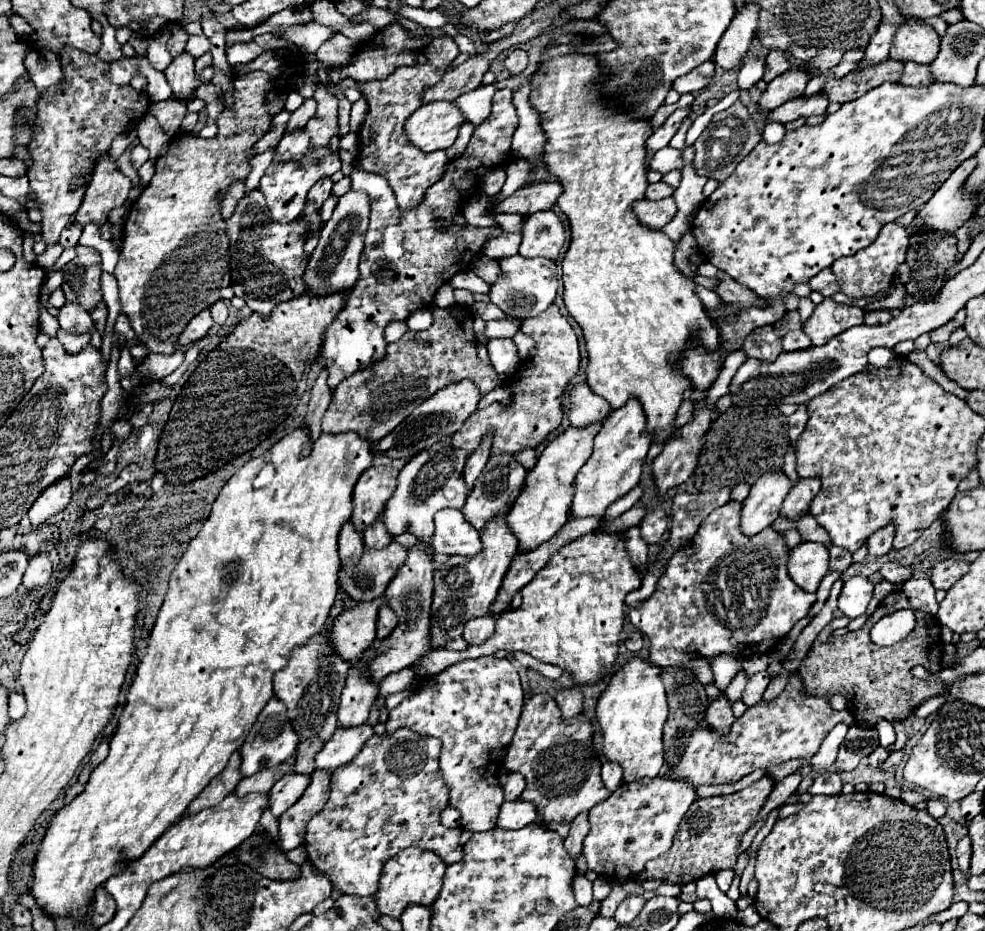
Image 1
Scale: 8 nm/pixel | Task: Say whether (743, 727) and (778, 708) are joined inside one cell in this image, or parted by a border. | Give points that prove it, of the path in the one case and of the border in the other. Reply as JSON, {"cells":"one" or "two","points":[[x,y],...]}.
{"cells":"one","points":[[763,722]]}

